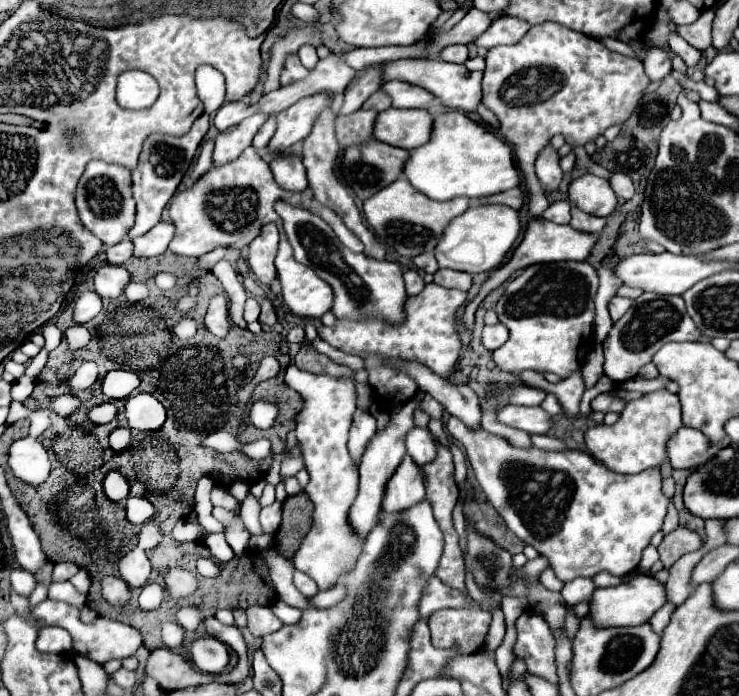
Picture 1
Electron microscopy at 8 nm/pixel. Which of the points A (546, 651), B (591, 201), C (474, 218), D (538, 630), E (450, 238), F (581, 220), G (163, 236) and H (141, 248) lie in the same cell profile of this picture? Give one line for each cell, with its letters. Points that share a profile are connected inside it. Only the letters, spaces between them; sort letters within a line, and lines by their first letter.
A D
B
C E
F
G H

